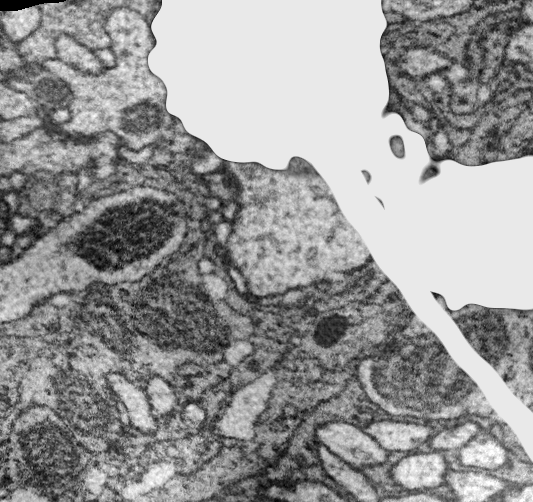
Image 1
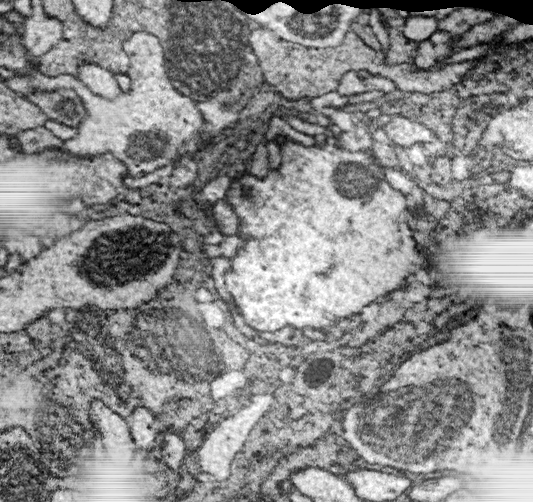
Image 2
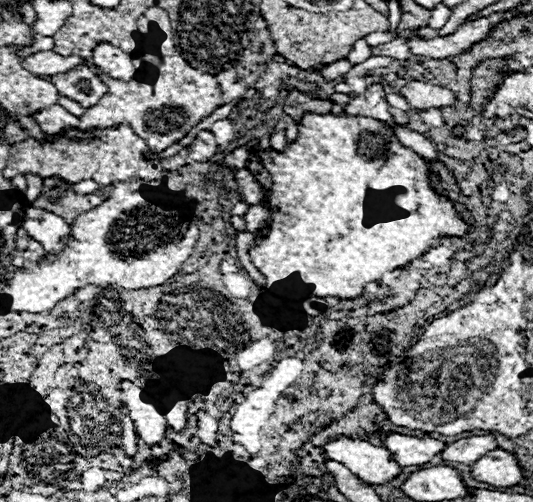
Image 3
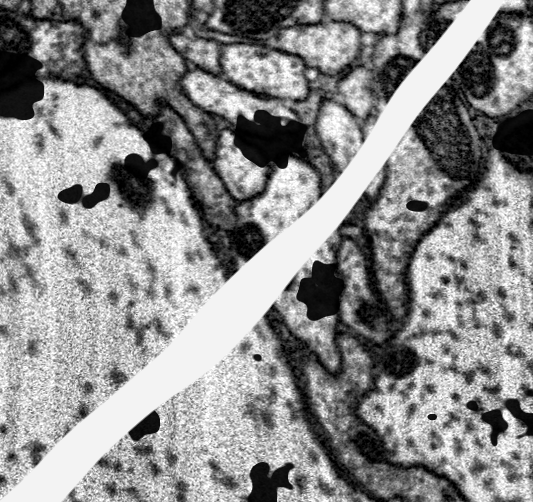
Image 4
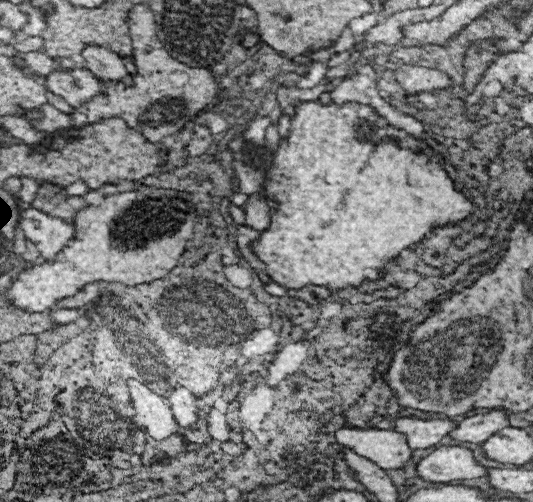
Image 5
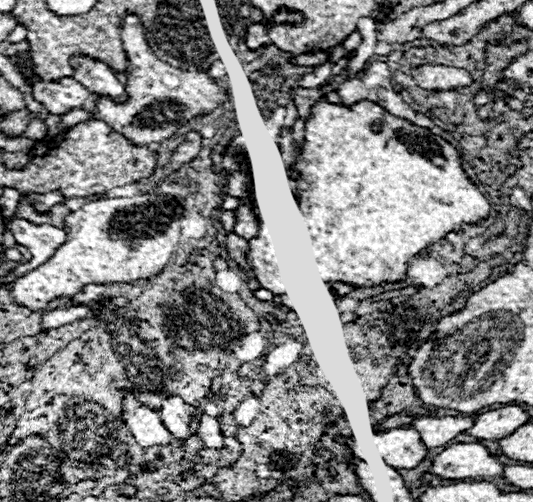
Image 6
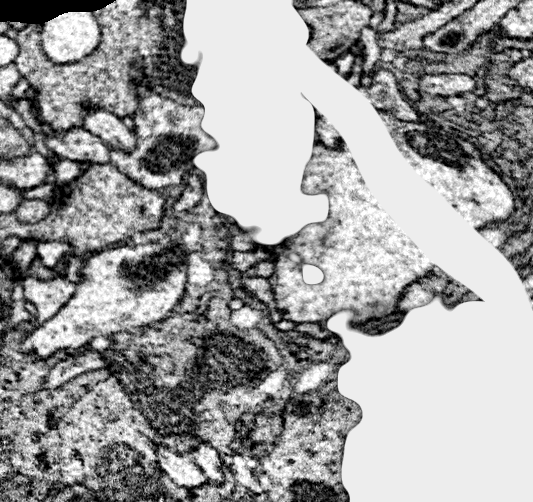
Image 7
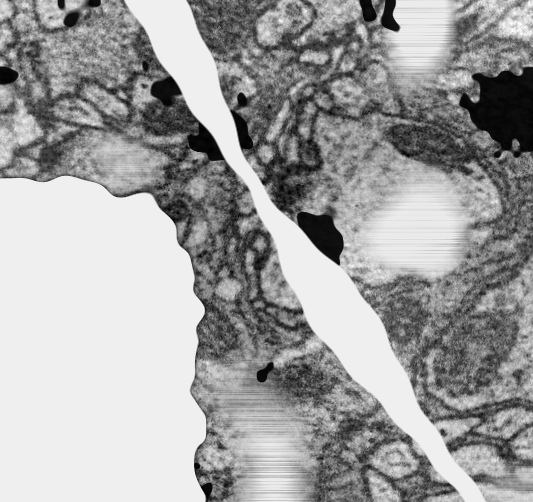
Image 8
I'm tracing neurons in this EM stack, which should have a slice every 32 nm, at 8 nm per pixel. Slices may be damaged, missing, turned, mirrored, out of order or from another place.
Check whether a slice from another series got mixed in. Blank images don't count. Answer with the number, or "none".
4

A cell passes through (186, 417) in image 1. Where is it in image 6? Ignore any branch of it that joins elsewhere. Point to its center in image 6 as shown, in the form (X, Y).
(212, 430)

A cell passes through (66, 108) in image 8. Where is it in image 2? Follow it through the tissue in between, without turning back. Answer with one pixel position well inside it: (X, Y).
(64, 106)

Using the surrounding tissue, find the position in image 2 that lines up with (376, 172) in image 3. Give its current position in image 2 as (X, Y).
(359, 208)

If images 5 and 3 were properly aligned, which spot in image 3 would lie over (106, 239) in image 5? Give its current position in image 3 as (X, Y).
(110, 243)

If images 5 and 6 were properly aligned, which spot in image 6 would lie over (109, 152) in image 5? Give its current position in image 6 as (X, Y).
(89, 158)

